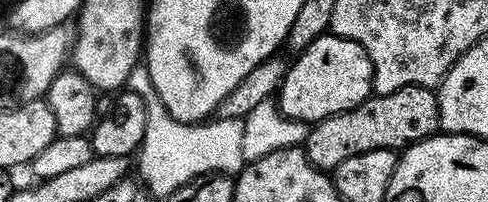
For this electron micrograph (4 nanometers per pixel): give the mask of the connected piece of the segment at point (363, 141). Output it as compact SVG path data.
M408 85L387 95L371 95L359 107L331 115L310 128L303 148L316 169L331 171L351 155L363 155L372 149L404 151L408 145L434 136L441 129L439 103L433 89Z

